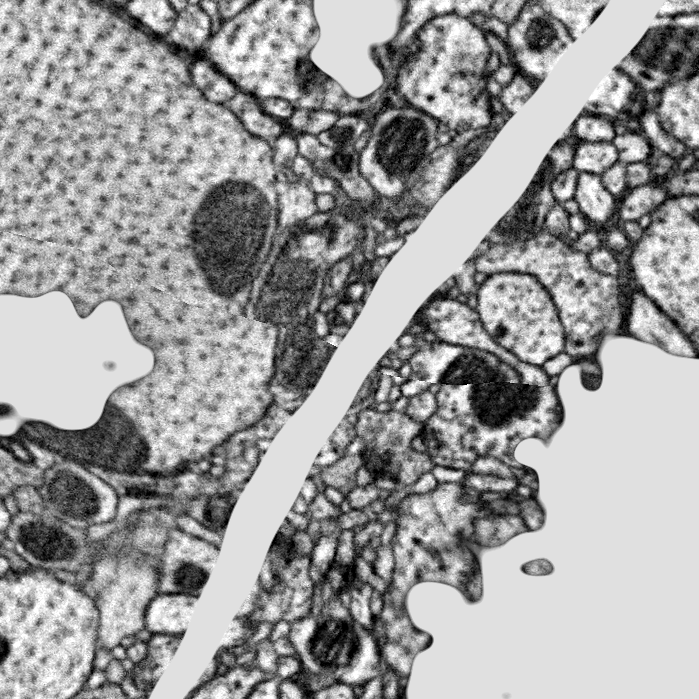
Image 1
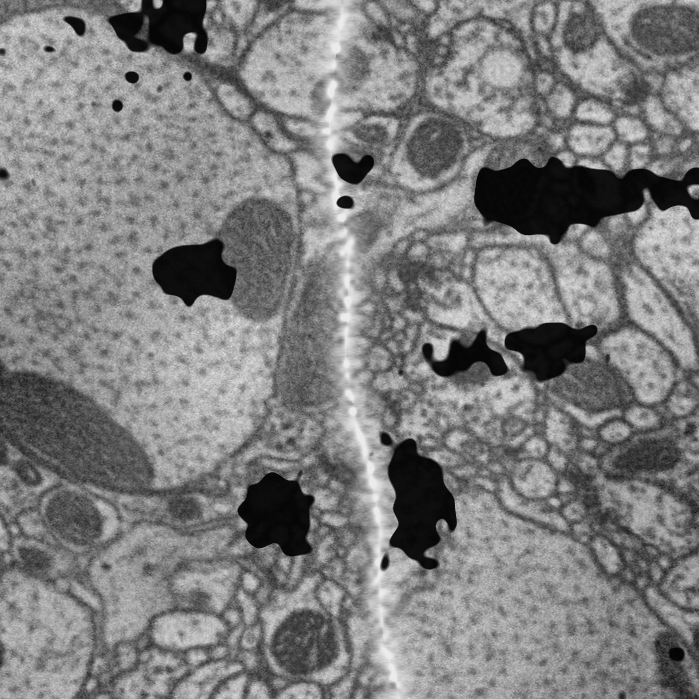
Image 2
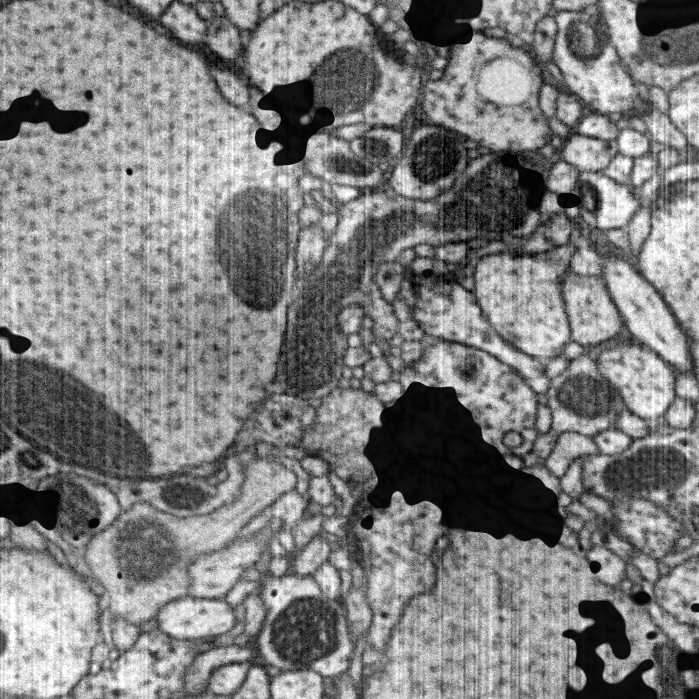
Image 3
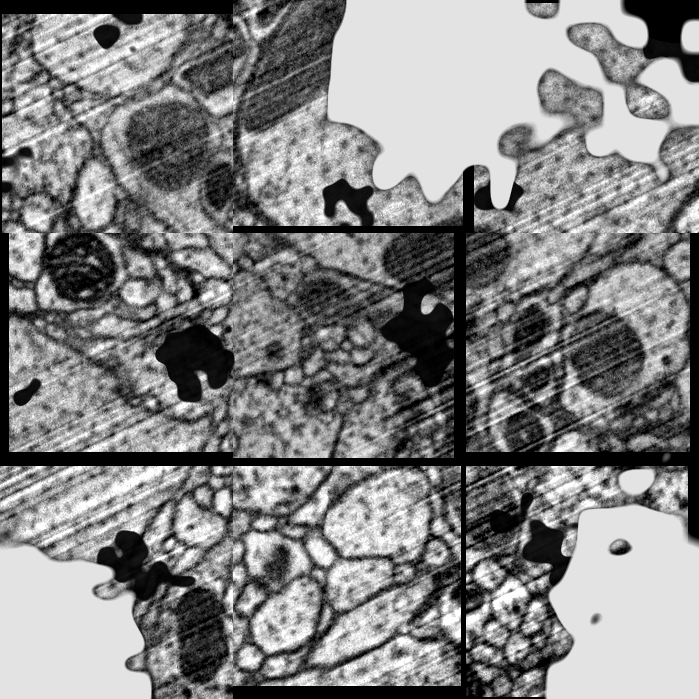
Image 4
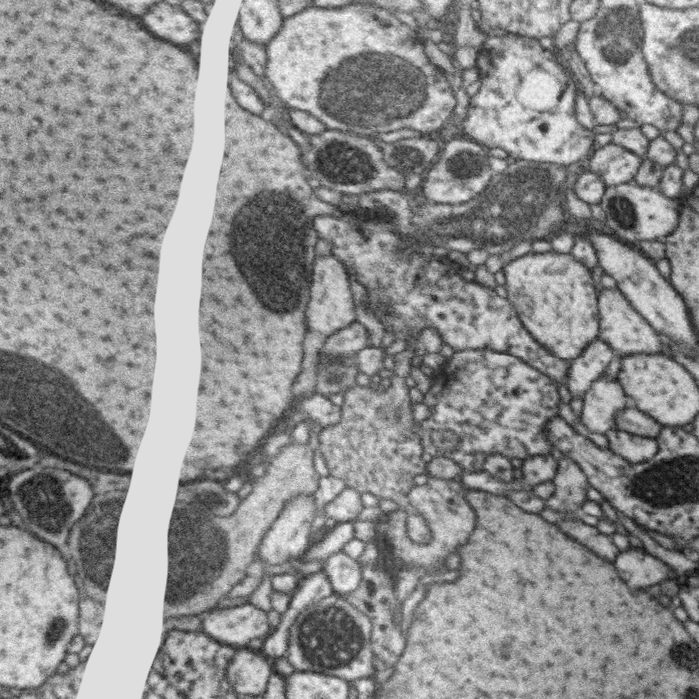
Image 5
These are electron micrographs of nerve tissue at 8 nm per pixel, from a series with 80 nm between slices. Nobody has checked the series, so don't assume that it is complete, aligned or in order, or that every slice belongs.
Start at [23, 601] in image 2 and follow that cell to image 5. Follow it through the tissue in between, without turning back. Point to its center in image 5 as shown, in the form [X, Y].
[11, 613]

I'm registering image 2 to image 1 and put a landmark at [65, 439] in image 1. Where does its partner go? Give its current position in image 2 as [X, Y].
[72, 462]

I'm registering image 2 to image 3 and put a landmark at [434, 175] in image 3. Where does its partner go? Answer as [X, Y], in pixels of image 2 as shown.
[433, 163]

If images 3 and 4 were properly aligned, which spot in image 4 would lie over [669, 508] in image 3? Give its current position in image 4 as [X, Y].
[164, 654]

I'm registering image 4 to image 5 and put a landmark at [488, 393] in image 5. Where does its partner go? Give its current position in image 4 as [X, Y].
[290, 446]

